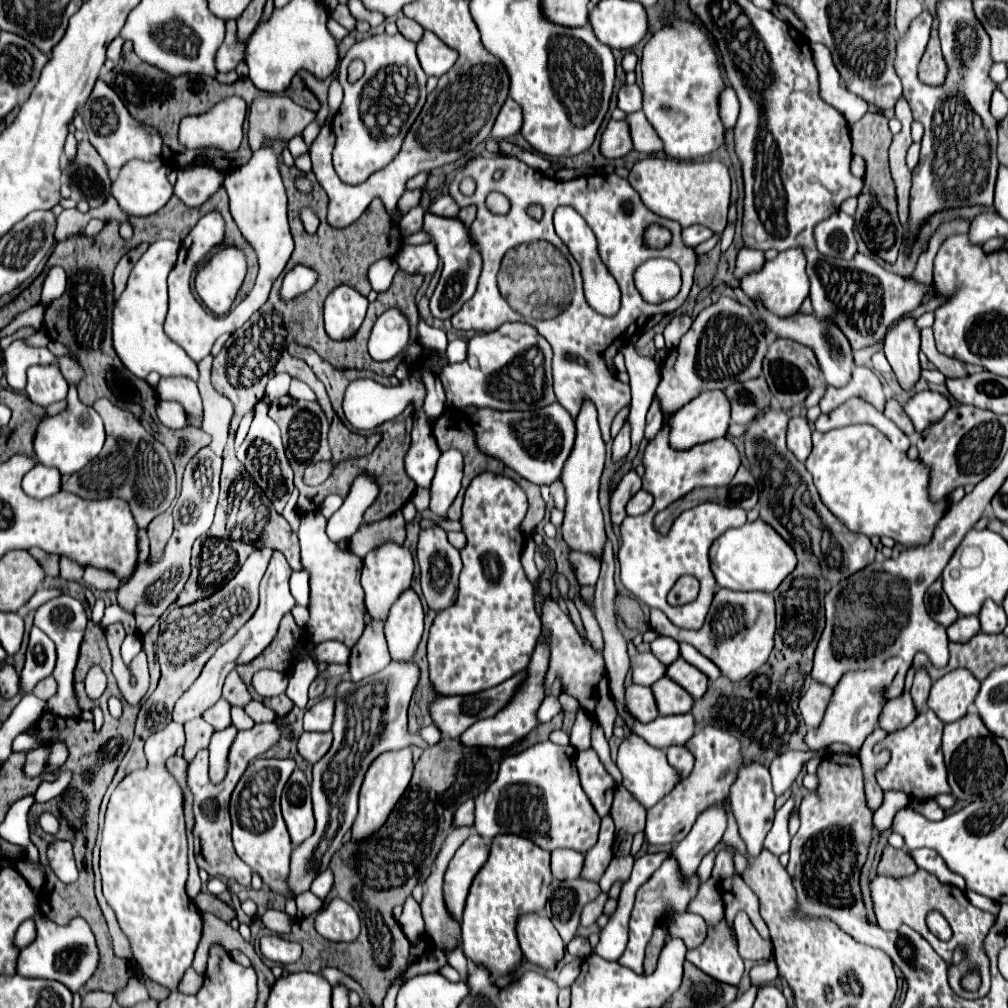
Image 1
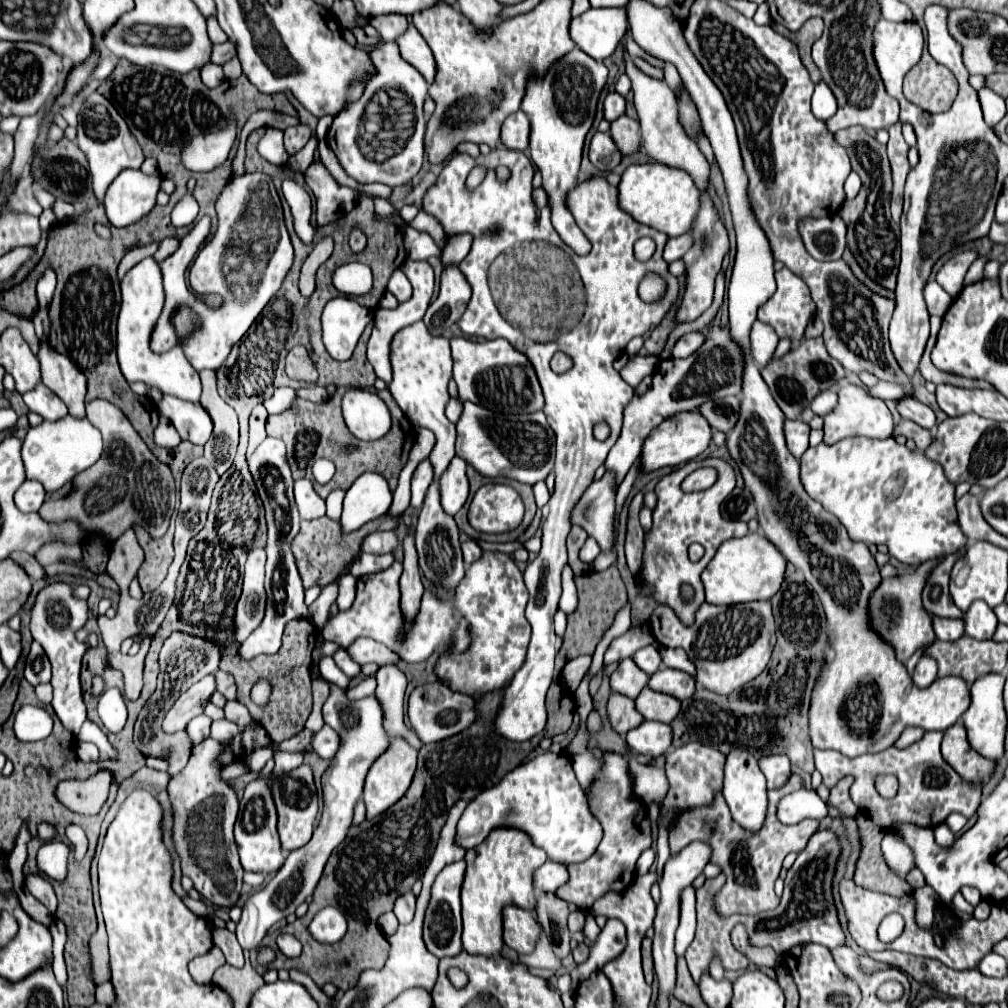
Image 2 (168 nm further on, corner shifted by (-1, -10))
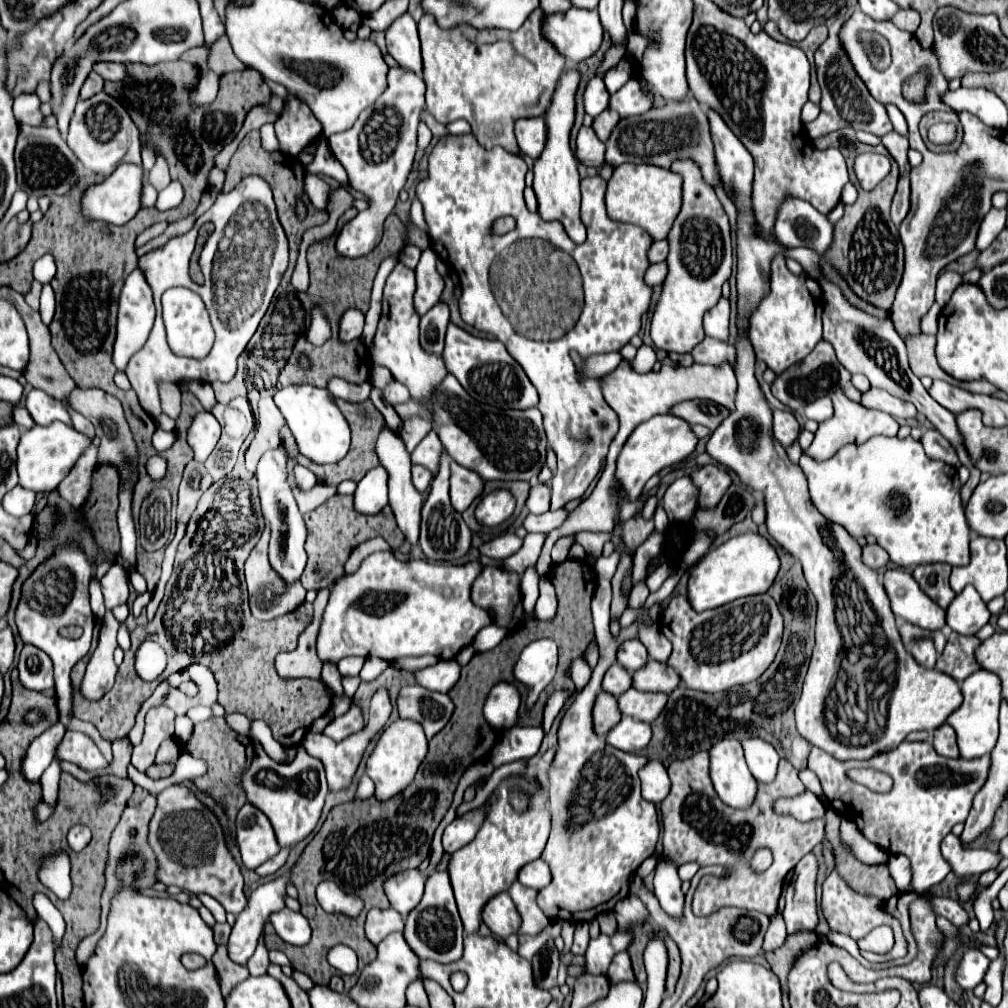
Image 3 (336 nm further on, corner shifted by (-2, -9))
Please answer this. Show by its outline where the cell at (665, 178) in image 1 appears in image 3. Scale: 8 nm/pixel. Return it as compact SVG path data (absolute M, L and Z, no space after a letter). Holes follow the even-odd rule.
M624 163L614 167L614 173L608 181L604 203L610 219L620 223L630 223L644 229L648 235L658 239L666 239L674 217L680 211L682 201L682 177L668 169L656 165L632 165Z

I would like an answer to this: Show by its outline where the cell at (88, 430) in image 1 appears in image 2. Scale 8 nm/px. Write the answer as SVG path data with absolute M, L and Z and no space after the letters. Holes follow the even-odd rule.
M67 414L55 422L43 422L35 428L29 428L23 440L23 462L29 480L39 480L47 492L55 492L69 484L79 472L91 468L101 458L103 440L101 432L87 422L87 418L75 418Z

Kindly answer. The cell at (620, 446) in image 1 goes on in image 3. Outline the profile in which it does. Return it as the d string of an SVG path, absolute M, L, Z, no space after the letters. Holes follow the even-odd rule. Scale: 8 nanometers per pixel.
M564 509L558 511L548 511L544 515L526 515L526 519L522 521L522 527L528 533L550 533L552 529L560 527L564 523L564 519L568 517L568 513Z

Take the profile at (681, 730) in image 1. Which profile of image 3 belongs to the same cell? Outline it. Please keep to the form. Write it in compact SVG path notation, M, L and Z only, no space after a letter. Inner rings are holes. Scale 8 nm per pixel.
M622 717L618 721L618 725L614 725L614 729L610 729L606 733L606 741L620 749L620 751L628 751L628 753L636 753L640 749L644 749L648 745L652 737L652 729L648 723L636 721L632 717Z

